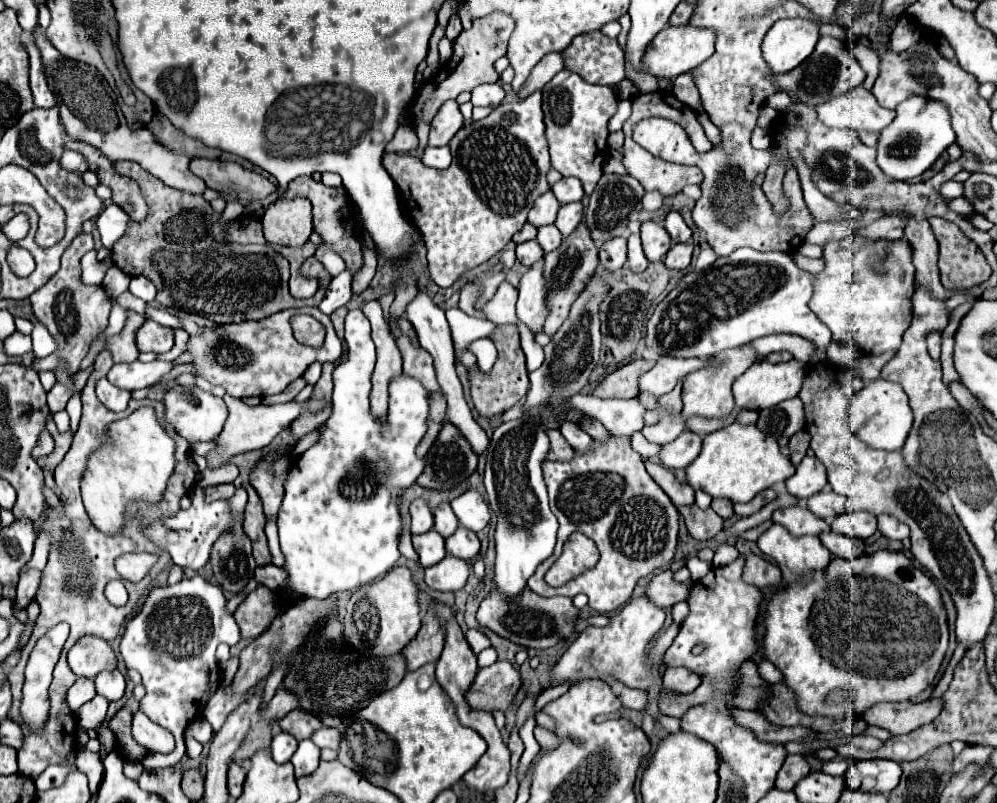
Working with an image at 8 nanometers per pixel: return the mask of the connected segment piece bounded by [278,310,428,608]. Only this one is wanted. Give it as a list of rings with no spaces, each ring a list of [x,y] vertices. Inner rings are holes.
[[[350,310],[350,312],[346,314],[346,344],[348,344],[348,358],[346,358],[346,362],[338,364],[336,370],[334,370],[334,396],[332,396],[334,408],[332,408],[332,414],[330,414],[330,418],[328,418],[328,422],[326,422],[326,430],[322,432],[320,440],[318,440],[310,450],[306,450],[306,452],[298,458],[294,470],[290,472],[290,476],[288,476],[288,480],[286,480],[286,496],[284,496],[282,506],[280,506],[280,512],[278,512],[278,532],[280,532],[280,548],[282,548],[282,554],[284,554],[284,566],[282,566],[282,568],[284,568],[286,574],[288,574],[288,582],[286,582],[286,586],[282,588],[282,594],[284,594],[284,596],[278,596],[278,598],[280,598],[280,600],[278,600],[278,608],[286,608],[286,606],[294,604],[294,602],[300,600],[300,598],[318,598],[318,600],[324,600],[324,598],[328,598],[328,596],[334,594],[334,592],[354,590],[354,588],[360,588],[360,586],[364,586],[364,584],[376,580],[378,576],[384,576],[384,574],[396,564],[396,560],[400,558],[398,534],[400,534],[400,528],[402,528],[402,518],[400,518],[400,512],[398,512],[398,506],[396,506],[398,492],[400,492],[400,490],[406,490],[408,486],[412,486],[412,484],[416,482],[416,478],[418,478],[418,476],[422,474],[422,470],[424,470],[424,460],[420,460],[420,458],[416,456],[414,450],[416,450],[418,442],[422,440],[422,436],[426,434],[426,418],[428,418],[428,392],[426,392],[426,388],[424,388],[416,378],[410,378],[410,376],[406,376],[406,374],[394,378],[392,384],[390,384],[390,408],[388,408],[388,416],[386,416],[384,424],[378,422],[378,420],[370,414],[369,405],[371,376],[376,361],[376,349],[371,338],[371,324],[368,322],[368,318],[364,316],[362,310]],[[362,462],[378,464],[378,472],[382,472],[380,486],[378,486],[378,490],[374,492],[374,496],[370,496],[370,500],[346,500],[346,496],[342,496],[338,484],[342,484],[342,480],[346,480],[346,476],[352,474]],[[382,490],[388,490],[390,496],[382,496]]]

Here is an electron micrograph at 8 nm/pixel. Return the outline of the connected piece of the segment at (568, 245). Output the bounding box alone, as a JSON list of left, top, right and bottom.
[544,224,598,334]

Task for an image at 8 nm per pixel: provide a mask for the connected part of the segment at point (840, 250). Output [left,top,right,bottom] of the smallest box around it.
[810,234,914,354]

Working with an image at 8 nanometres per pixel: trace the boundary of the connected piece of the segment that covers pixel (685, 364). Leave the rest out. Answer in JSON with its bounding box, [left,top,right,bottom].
[638,356,714,396]

